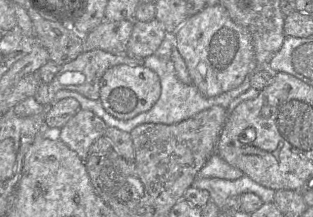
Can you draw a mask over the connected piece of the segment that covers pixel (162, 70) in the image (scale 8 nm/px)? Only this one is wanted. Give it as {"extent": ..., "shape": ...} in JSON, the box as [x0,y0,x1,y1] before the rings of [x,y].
{"extent":[53,54,268,133],"shape":[[[153,54],[144,58],[143,63],[144,66],[154,71],[158,75],[161,84],[161,94],[158,101],[154,104],[154,106],[150,110],[148,110],[147,112],[143,112],[132,119],[129,120],[117,119],[105,111],[100,99],[90,100],[75,91],[69,91],[69,90],[57,91],[54,95],[53,103],[56,103],[57,101],[62,100],[64,98],[74,98],[80,103],[80,107],[82,109],[92,111],[95,115],[101,118],[108,127],[115,127],[124,132],[131,133],[131,131],[135,127],[145,123],[157,123],[165,125],[177,124],[215,105],[219,105],[228,109],[228,106],[230,105],[232,100],[234,100],[236,97],[238,97],[239,95],[241,95],[250,88],[250,77],[252,73],[256,71],[258,68],[268,68],[268,67],[259,67],[255,63],[255,60],[253,59],[253,64],[251,64],[251,71],[240,86],[228,92],[222,93],[219,96],[208,98],[202,95],[197,89],[197,87],[194,86],[193,84],[189,85],[184,84],[177,78],[175,67],[171,59],[164,60],[159,58],[156,54]]]}

